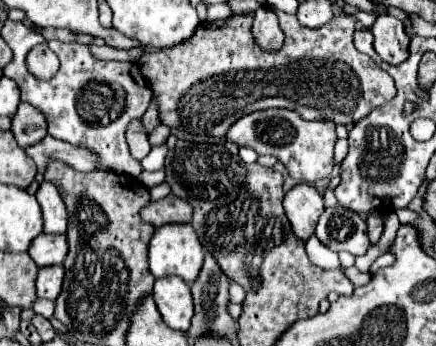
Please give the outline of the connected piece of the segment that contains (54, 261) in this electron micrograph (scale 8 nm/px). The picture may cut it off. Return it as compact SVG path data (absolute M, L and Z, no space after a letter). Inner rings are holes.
M42 233L34 239L34 243L30 245L30 257L34 259L36 265L40 267L50 267L50 265L58 265L66 259L66 235L48 235Z

